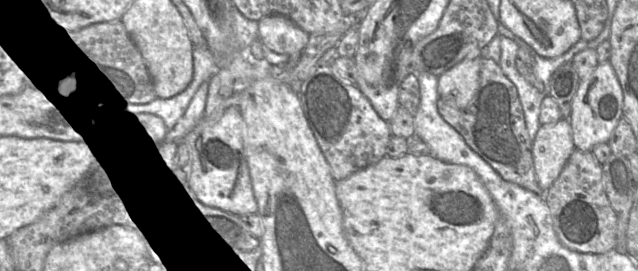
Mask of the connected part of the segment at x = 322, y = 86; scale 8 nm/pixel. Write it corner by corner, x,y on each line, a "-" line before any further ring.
331,65
317,66
302,84
302,109
314,137
330,166
335,182
386,156
391,137
390,122
384,121
359,87
339,77

